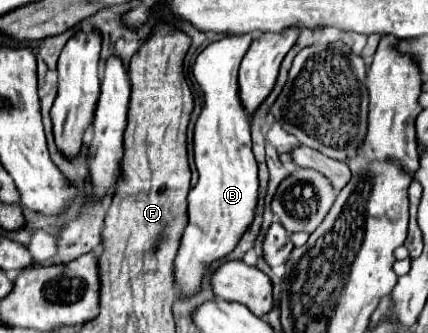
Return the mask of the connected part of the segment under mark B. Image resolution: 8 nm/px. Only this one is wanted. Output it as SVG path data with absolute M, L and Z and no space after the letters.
M228 35L210 43L194 63L194 79L204 93L202 113L194 127L194 161L198 183L188 195L188 227L180 241L180 251L174 261L176 281L184 295L194 295L200 289L206 265L226 257L252 223L258 201L258 165L252 155L250 117L240 101L238 67L246 55L254 35Z

